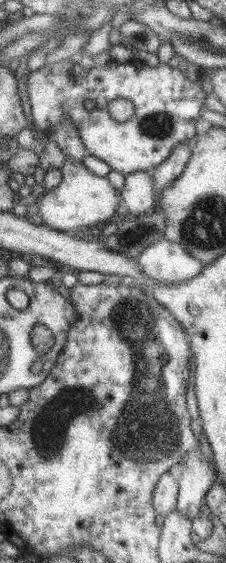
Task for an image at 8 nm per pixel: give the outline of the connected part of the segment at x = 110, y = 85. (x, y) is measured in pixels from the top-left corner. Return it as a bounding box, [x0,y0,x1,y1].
[25,59,206,174]

